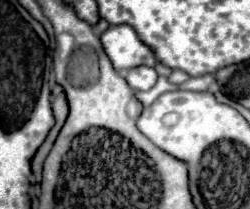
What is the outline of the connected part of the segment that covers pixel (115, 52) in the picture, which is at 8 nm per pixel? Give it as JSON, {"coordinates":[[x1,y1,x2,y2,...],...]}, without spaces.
{"coordinates":[[127,24,109,26,101,34,101,46,109,56,115,70,127,70,135,66,155,66,153,52,139,40,135,30]]}

